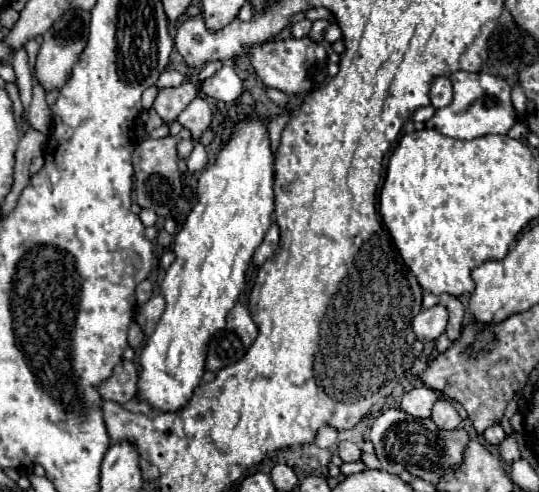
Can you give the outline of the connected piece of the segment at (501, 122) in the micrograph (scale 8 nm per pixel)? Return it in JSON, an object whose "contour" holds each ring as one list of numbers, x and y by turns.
{"contour":[[459,72,451,76,451,82,455,86,455,98,469,98,469,106,467,108,459,108,459,104,455,102,451,108,453,112,453,120,441,120,441,108,435,112,435,116,425,122,427,128,435,128,437,132,449,136,449,138,457,138,457,140,473,140,477,136,485,136,485,134,507,134,507,130,517,122,513,104,511,104,511,88,509,84,493,74,469,74,469,72]]}

